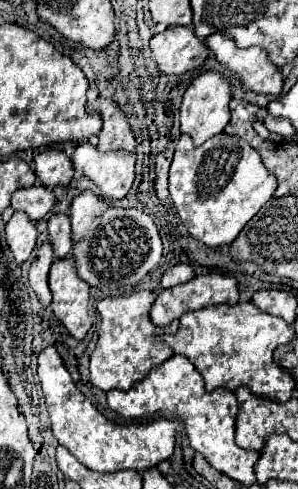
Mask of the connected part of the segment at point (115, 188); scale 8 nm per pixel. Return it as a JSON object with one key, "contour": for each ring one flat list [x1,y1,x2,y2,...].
{"contour":[[83,143,75,149,71,161,75,169,81,169,83,175,97,185,99,195,107,201,123,199,133,185,135,153,99,153,89,143]]}

